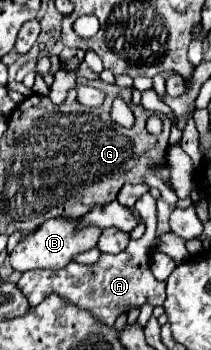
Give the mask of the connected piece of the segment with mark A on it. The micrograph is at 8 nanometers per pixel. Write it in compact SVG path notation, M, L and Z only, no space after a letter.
M150 192L142 194L134 204L134 210L146 222L146 232L140 240L130 240L120 254L102 254L100 260L92 266L80 266L70 262L60 270L30 270L24 272L16 282L18 290L26 296L30 306L38 306L44 296L60 294L72 304L90 310L102 324L114 326L116 318L132 308L142 308L144 304L160 306L166 298L164 282L158 282L150 272L150 244L156 238L156 200Z

